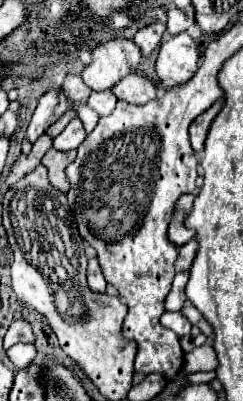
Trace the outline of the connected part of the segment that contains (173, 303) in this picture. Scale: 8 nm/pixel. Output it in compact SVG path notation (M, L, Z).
M188 272L176 274L174 284L172 284L172 290L166 296L166 310L168 312L178 312L184 306L184 302L186 302L186 294L184 294L186 282L188 282Z

